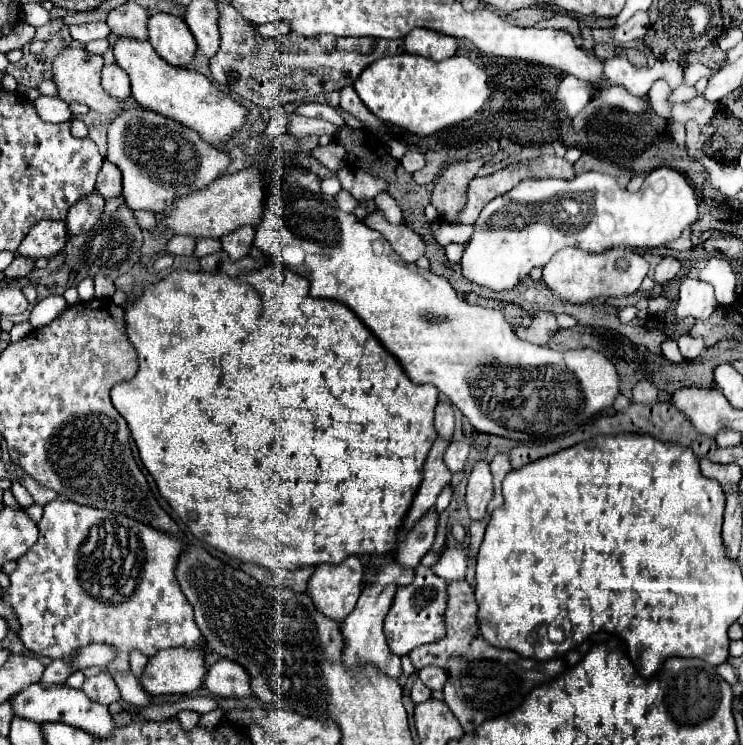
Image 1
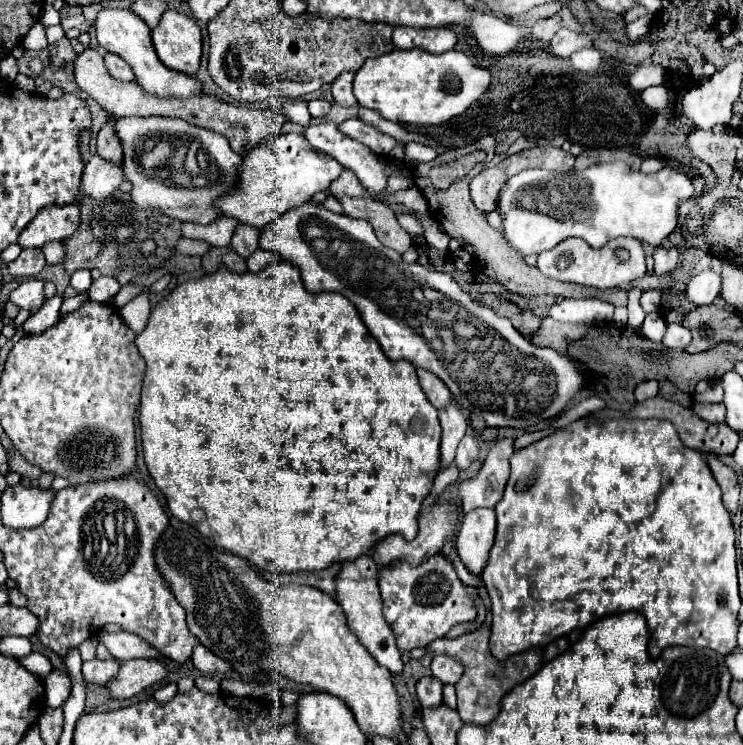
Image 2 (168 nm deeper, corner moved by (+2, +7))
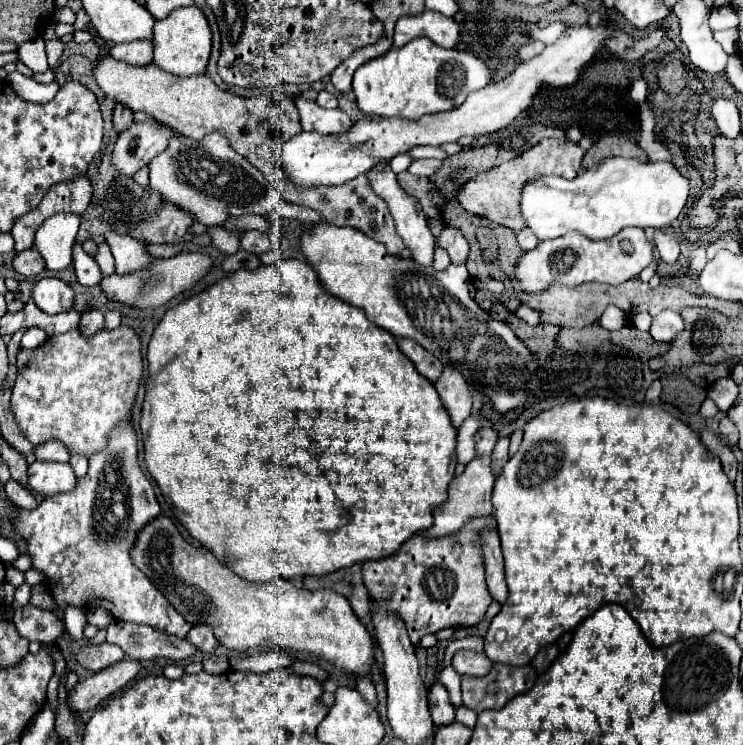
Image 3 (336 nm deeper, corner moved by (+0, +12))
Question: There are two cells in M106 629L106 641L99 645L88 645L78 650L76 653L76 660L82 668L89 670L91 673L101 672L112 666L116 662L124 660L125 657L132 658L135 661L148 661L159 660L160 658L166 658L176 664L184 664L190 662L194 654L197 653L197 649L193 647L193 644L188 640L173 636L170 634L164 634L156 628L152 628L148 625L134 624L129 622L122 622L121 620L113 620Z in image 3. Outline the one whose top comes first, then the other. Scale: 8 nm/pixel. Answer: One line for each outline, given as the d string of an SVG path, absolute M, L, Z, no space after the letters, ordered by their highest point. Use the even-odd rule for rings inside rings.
M113 620L106 629L106 641L119 646L125 657L135 661L166 658L176 664L190 662L197 649L188 640L164 634L148 625Z
M107 641L99 645L88 645L86 643L76 653L78 664L91 673L101 672L107 666L112 666L124 659L125 653L123 650L119 646L107 643Z

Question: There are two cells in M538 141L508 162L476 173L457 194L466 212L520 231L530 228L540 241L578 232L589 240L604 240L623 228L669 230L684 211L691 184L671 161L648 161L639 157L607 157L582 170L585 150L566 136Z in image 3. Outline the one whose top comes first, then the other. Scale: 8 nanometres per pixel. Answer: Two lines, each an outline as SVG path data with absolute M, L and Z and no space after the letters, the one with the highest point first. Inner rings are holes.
M561 135L562 138L548 138L548 136L544 136L538 144L508 162L497 163L486 172L476 173L457 194L460 206L474 216L482 216L514 232L525 228L525 221L520 212L520 199L525 184L537 175L559 175L565 179L573 179L582 170L582 158L586 151L579 146L579 143L572 142L564 135Z
M607 157L573 179L537 175L522 189L520 212L525 225L540 241L578 232L589 240L604 240L623 228L669 230L684 211L691 184L671 161L648 161L639 157Z

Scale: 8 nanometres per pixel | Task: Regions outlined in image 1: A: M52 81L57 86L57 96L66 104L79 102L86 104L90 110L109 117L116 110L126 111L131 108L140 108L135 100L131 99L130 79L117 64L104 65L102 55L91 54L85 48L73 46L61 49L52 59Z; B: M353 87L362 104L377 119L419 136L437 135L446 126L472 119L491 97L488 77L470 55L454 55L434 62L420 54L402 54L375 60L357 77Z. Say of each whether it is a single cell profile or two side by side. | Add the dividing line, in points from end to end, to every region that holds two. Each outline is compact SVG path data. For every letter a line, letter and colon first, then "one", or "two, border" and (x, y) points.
A: two, border (104, 65), (101, 69), (101, 86), (104, 91), (116, 99), (130, 98)
B: one

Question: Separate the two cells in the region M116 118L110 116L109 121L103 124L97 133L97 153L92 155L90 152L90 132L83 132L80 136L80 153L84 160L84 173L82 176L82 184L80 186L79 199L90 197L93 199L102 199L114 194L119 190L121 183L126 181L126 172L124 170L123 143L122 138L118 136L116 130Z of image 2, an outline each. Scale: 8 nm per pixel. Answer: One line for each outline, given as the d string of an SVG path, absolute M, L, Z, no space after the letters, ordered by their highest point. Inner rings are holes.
M110 116L109 121L99 129L96 139L96 155L107 158L107 161L118 163L124 160L123 143L122 138L118 136L115 123L116 118Z
M90 132L80 136L80 153L84 160L84 173L80 186L79 199L90 197L102 199L119 190L121 183L126 181L123 162L107 161L90 152Z

